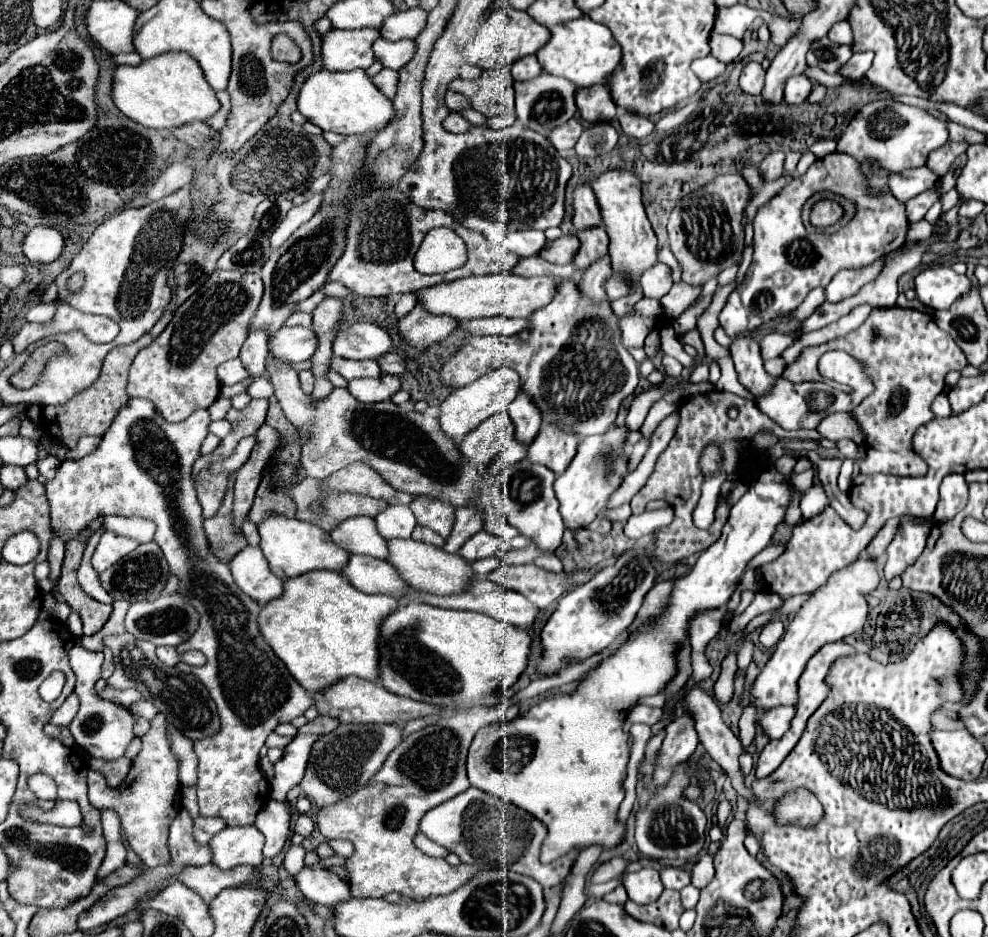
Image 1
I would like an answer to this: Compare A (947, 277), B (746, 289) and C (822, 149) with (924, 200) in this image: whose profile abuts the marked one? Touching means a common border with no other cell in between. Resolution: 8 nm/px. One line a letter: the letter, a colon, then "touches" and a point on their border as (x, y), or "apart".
A: apart
B: touches (906, 213)
C: apart

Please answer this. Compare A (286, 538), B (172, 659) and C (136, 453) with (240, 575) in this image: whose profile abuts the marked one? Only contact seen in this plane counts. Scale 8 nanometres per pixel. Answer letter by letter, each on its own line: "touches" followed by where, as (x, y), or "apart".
A: touches (269, 566)
B: apart
C: touches (241, 588)

